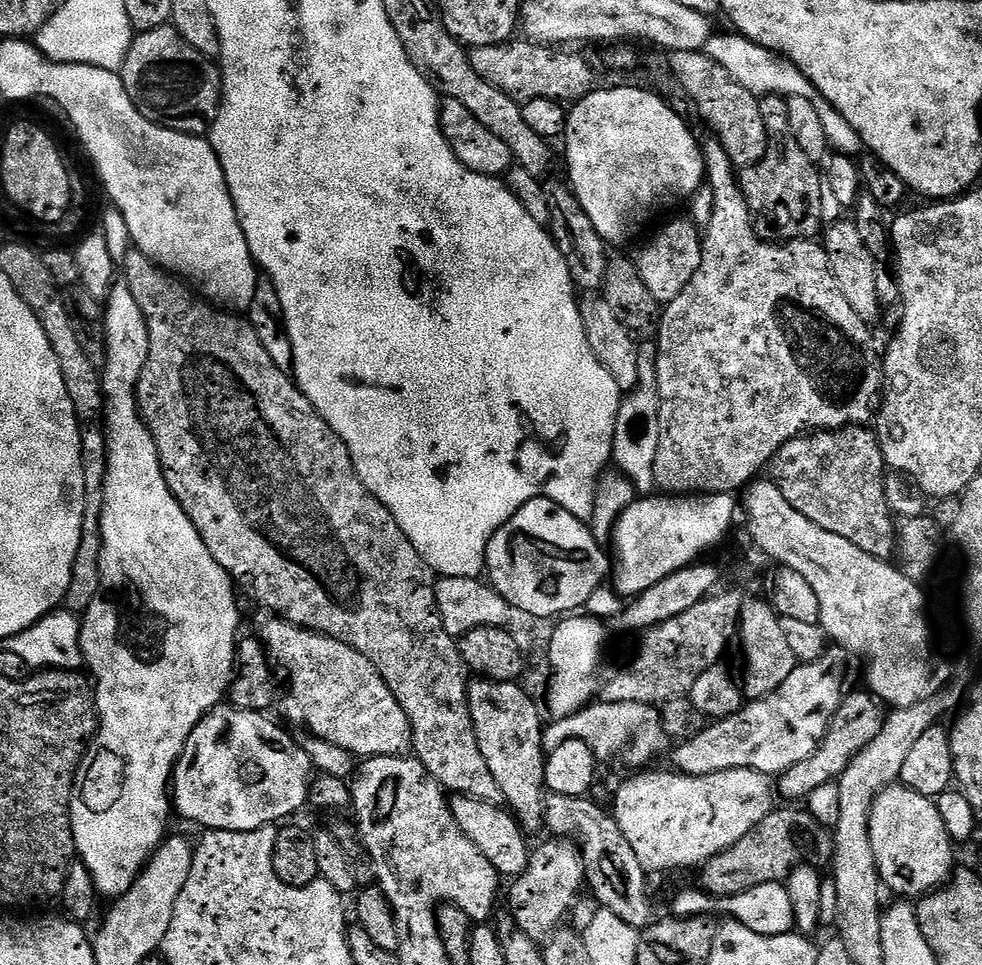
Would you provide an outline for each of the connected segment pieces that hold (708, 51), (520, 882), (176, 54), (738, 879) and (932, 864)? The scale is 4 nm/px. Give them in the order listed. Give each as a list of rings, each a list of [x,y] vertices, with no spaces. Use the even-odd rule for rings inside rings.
[[[712,35],[706,42],[703,53],[714,58],[714,62],[722,66],[722,70],[730,70],[732,77],[739,84],[750,89],[756,97],[782,96],[787,98],[793,96],[794,98],[807,98],[809,102],[812,102],[814,98],[819,98],[820,91],[806,78],[806,74],[802,74],[802,70],[798,70],[798,66],[794,66],[794,62],[790,62],[779,52],[771,52],[769,48],[758,46],[744,36],[731,35]]]
[[[548,838],[540,849],[528,857],[528,869],[511,881],[508,908],[516,925],[533,938],[544,938],[557,929],[556,916],[564,916],[572,908],[580,884],[585,883],[583,858],[576,844],[567,839]]]
[[[171,26],[158,30],[141,32],[128,45],[128,53],[124,59],[122,79],[126,94],[130,94],[130,102],[150,122],[160,124],[163,128],[172,128],[176,132],[185,132],[187,136],[209,135],[212,124],[220,113],[220,98],[224,90],[224,81],[219,67],[207,68],[206,58],[194,50]]]
[[[800,806],[777,807],[750,834],[738,838],[734,846],[722,850],[714,858],[701,864],[698,869],[700,883],[698,888],[712,898],[722,896],[729,898],[754,889],[762,883],[781,883],[787,881],[788,875],[796,865],[805,859],[804,852],[816,848],[815,863],[820,866],[831,865],[834,836],[827,827],[821,827],[811,814]]]
[[[902,783],[890,784],[876,795],[868,819],[870,850],[874,852],[874,862],[878,866],[880,883],[900,898],[919,898],[940,887],[954,871],[952,848],[954,841],[938,814],[938,806],[931,796],[923,796],[910,790]]]

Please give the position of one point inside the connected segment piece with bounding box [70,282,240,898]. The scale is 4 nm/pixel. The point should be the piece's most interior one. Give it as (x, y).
(160, 641)

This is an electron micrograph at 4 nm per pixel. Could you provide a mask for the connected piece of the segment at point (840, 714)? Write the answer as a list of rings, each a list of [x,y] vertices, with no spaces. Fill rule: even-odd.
[[[861,690],[856,696],[856,708],[841,706],[832,717],[828,733],[822,743],[802,762],[790,766],[785,772],[779,773],[774,788],[779,799],[784,802],[804,802],[818,786],[825,786],[832,781],[839,781],[840,776],[848,769],[852,757],[876,737],[876,731],[884,725],[886,712],[875,696]]]

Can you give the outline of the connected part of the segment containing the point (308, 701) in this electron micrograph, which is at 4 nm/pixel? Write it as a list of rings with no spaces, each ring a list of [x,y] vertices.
[[[283,618],[268,619],[272,620],[261,626],[258,639],[264,645],[269,661],[288,675],[288,689],[284,692],[280,712],[290,723],[297,724],[300,728],[308,727],[304,729],[311,735],[351,752],[357,758],[404,756],[412,752],[412,727],[406,710],[402,710],[390,686],[365,656],[334,638],[322,635],[321,632],[300,628]]]

